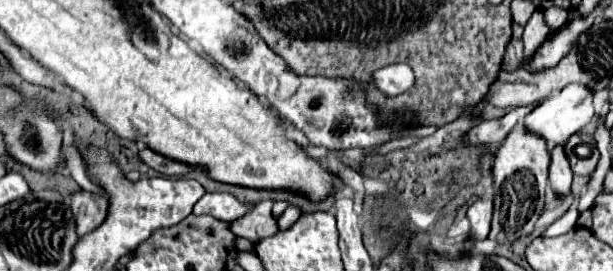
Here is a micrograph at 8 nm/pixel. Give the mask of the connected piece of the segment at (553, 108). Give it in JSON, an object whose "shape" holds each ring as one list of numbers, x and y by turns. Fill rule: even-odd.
{"shape":[[569,84,561,92,549,96,547,100,543,100,531,114,527,114,525,116,525,128,531,134,541,136,549,146,553,146,553,144,563,144,571,134,583,130,591,122,593,116,595,116,593,92,587,90,585,86]]}

